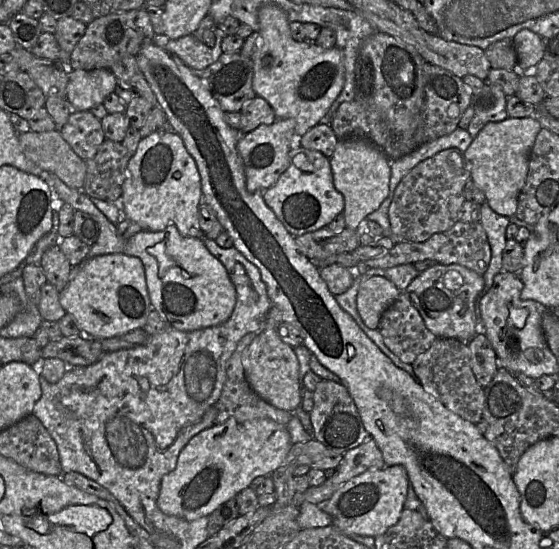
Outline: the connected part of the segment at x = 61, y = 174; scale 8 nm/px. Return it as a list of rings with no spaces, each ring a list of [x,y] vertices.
[[[58,129],[18,134],[25,156],[41,169],[56,175],[68,187],[82,190],[86,162],[62,138]]]

